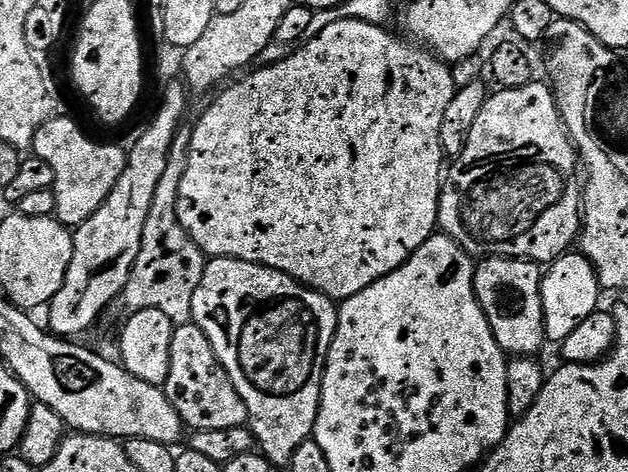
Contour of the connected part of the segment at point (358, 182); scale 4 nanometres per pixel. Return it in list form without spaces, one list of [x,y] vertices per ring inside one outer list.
[[[335,22],[317,37],[306,39],[285,60],[265,67],[254,67],[245,74],[250,76],[242,75],[237,78],[242,80],[234,79],[225,86],[230,88],[222,87],[222,92],[210,102],[209,109],[199,120],[196,119],[187,170],[179,185],[178,216],[183,230],[198,244],[206,257],[230,256],[236,260],[274,268],[292,280],[298,280],[306,288],[312,288],[330,300],[340,302],[359,294],[359,290],[367,290],[367,286],[403,266],[411,254],[423,246],[423,242],[435,235],[439,228],[437,211],[443,183],[439,130],[443,126],[443,114],[451,98],[455,98],[458,86],[453,80],[452,67],[440,56],[434,56],[428,48],[418,46],[400,35],[392,36],[385,31],[384,27],[369,25],[367,22]]]

